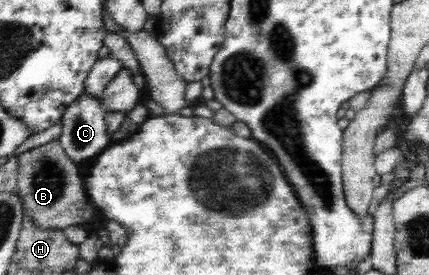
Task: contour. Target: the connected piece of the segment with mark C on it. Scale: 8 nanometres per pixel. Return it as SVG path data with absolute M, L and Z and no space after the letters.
M82 93L72 104L69 104L61 116L62 133L59 136L66 155L81 169L91 164L97 156L112 144L106 126L106 110L102 102L94 96Z

